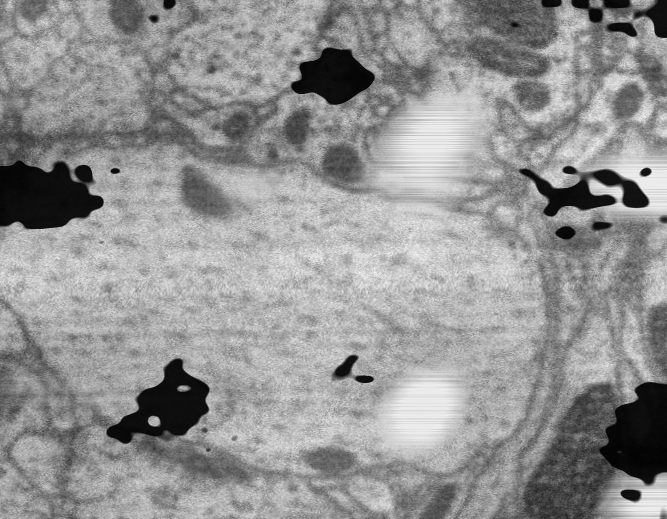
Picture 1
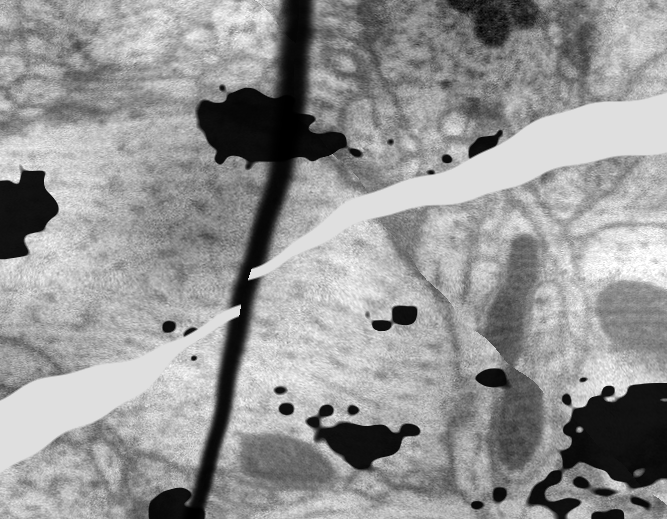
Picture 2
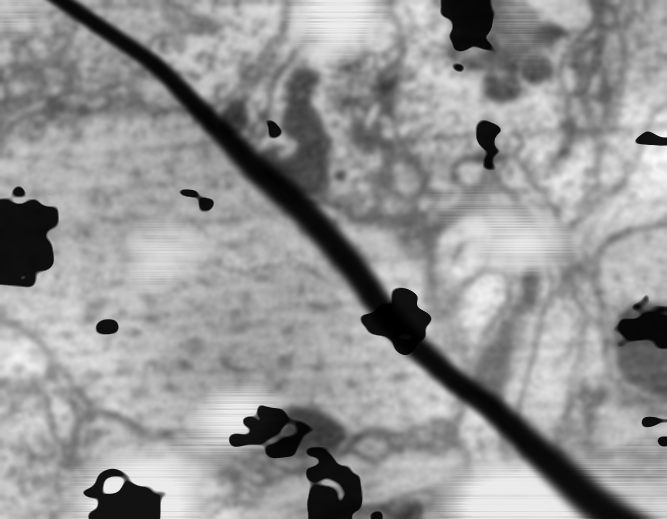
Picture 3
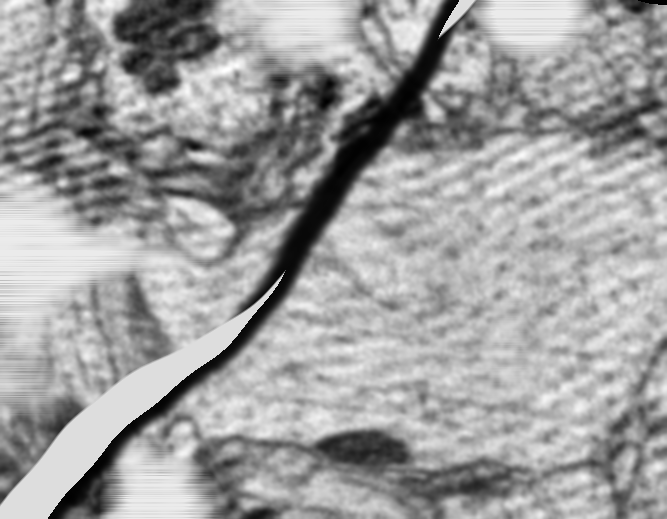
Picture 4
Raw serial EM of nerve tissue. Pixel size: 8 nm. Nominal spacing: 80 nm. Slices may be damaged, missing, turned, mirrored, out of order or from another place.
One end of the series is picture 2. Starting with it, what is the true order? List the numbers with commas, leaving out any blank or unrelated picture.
2, 3, 4, 1

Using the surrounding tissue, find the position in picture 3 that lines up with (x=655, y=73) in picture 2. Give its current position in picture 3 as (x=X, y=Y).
(x=666, y=119)

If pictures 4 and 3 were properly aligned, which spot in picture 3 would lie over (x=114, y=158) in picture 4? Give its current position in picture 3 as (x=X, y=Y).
(x=542, y=183)

